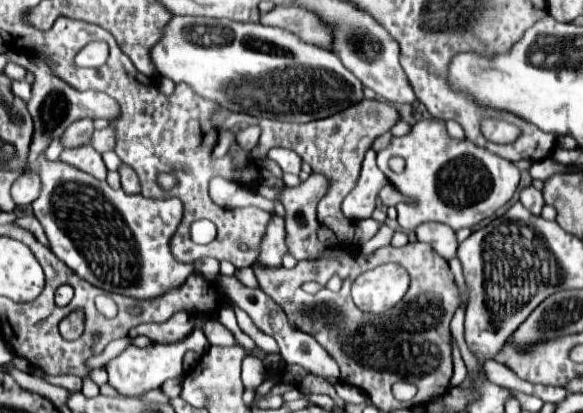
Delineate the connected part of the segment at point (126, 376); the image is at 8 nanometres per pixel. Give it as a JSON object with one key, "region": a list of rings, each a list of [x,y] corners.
{"region":[[[196,319],[196,329],[194,329],[194,333],[190,333],[190,337],[186,337],[186,341],[180,341],[180,343],[174,343],[174,345],[152,343],[146,349],[128,345],[118,357],[114,357],[106,365],[106,371],[108,371],[108,377],[110,377],[108,383],[120,395],[126,395],[126,397],[144,395],[144,393],[148,393],[152,389],[158,389],[166,379],[174,379],[174,377],[182,375],[182,357],[184,357],[184,353],[188,349],[200,349],[200,355],[208,349],[208,341],[206,341],[206,337],[202,333],[202,319]]]}

